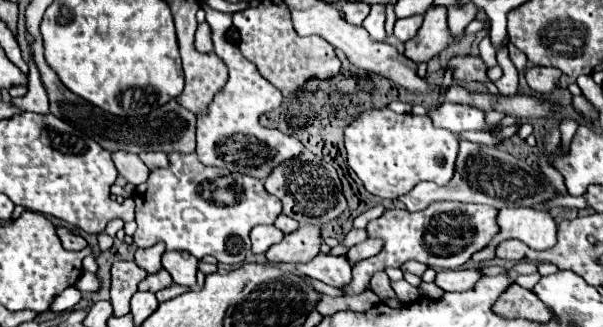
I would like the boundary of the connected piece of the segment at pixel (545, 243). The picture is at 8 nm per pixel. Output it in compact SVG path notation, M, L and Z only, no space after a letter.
M531 207L501 209L497 221L499 221L501 233L493 237L487 249L475 253L473 261L481 263L481 261L495 259L495 249L499 247L499 243L507 239L519 239L533 249L549 249L557 241L557 223L547 211L531 209Z

